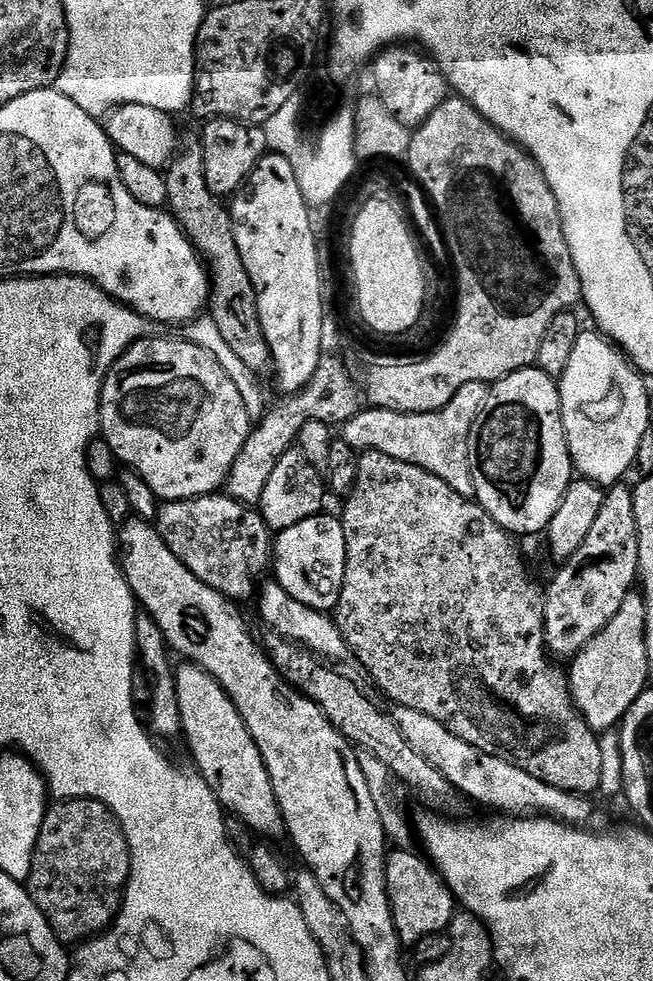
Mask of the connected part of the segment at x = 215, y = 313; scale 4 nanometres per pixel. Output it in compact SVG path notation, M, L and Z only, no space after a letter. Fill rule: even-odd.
M199 139L183 141L177 151L175 160L168 165L164 178L168 187L167 207L170 214L180 225L184 235L200 253L208 269L210 291L208 304L210 315L238 358L250 366L258 374L269 371L272 355L268 349L266 338L262 334L262 326L258 322L258 302L254 282L250 282L250 274L246 274L246 262L242 262L242 254L238 254L238 242L234 242L234 226L231 211L219 196L210 194L210 186L206 186L206 166Z

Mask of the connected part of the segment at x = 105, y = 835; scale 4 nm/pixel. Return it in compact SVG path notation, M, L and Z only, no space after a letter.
M61 800L53 803L44 815L26 887L61 944L79 946L115 925L120 905L124 902L124 887L130 878L131 865L126 834L106 805L97 800Z

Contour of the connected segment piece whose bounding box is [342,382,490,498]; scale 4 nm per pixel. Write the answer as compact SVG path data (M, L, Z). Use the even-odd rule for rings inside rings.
M469 382L442 410L430 414L402 414L369 407L342 425L342 438L360 452L390 454L402 462L410 462L446 482L458 494L475 497L474 478L470 474L470 434L478 414L488 401L489 385Z

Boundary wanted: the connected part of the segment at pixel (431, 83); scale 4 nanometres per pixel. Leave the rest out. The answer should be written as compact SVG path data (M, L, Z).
M403 44L385 48L376 56L372 67L375 93L396 120L411 130L420 128L450 95L446 78L440 73L436 63L417 47Z

